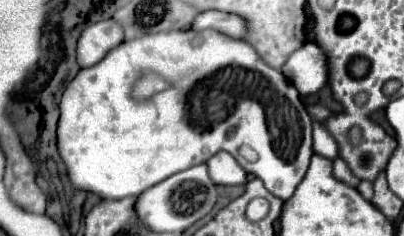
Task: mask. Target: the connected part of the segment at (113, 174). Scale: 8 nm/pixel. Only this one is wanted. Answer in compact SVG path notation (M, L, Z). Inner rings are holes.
M189 28L127 40L113 48L99 64L79 70L67 84L59 108L57 144L69 178L77 190L87 190L101 198L139 196L161 180L197 164L205 164L213 154L225 150L245 168L245 172L261 178L265 188L285 202L303 180L313 156L311 116L293 84L285 80L279 70L267 66L249 42L229 38L217 30ZM143 70L161 74L165 80L171 80L173 86L147 102L135 102L129 96L131 86ZM243 146L247 146L255 158L249 160L241 156Z

